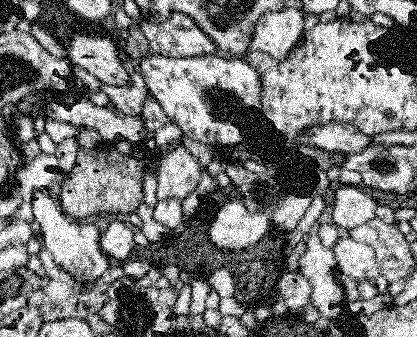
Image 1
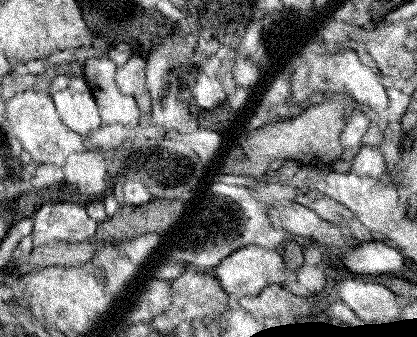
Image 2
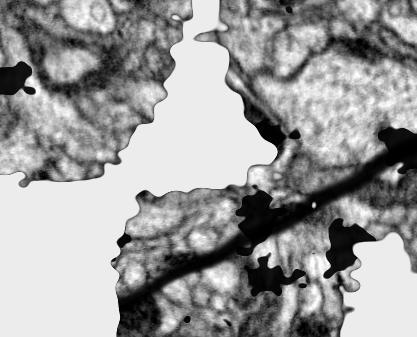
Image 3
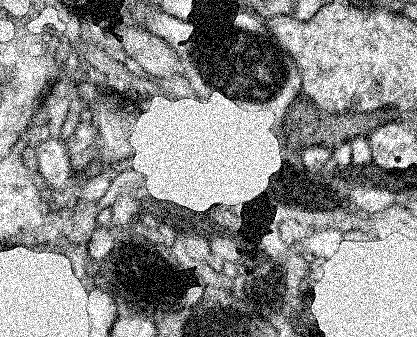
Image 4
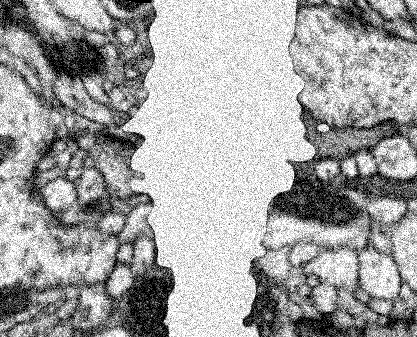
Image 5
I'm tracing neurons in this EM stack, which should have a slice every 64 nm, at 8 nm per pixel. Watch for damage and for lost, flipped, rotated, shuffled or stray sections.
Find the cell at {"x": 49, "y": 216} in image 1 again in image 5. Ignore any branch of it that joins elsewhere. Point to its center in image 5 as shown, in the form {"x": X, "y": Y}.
{"x": 58, "y": 193}

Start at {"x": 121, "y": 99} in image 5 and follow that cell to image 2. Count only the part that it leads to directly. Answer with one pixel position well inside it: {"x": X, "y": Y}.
{"x": 333, "y": 212}

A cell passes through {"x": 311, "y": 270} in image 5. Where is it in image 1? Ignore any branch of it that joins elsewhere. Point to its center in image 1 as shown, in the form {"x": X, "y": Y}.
{"x": 319, "y": 265}

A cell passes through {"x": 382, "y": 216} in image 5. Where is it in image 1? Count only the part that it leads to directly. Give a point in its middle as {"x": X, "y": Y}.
{"x": 355, "y": 207}

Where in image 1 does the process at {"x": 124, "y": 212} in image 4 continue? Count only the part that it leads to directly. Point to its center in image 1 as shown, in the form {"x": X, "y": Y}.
{"x": 118, "y": 243}

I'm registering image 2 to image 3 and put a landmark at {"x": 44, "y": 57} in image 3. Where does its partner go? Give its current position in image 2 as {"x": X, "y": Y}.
{"x": 401, "y": 261}

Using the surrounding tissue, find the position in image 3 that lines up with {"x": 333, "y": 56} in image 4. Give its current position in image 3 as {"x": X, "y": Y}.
{"x": 332, "y": 110}

